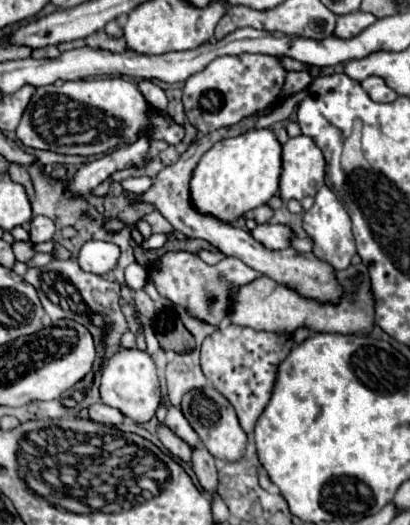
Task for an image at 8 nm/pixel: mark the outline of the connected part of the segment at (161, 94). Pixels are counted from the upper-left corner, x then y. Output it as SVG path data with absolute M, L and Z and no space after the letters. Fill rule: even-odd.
M141 79L141 81L137 83L137 87L139 87L139 91L145 95L145 99L147 99L149 105L153 105L155 109L167 109L165 91L163 91L161 87L157 87L153 81Z

